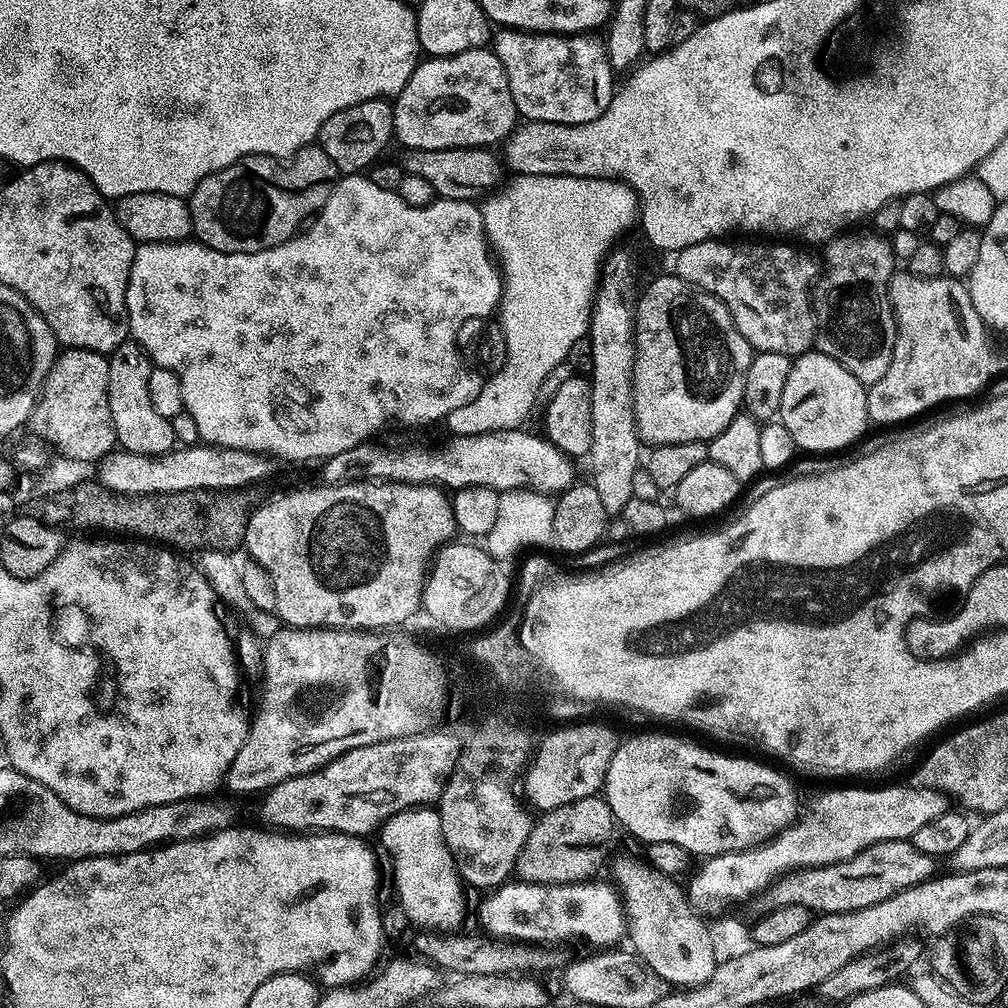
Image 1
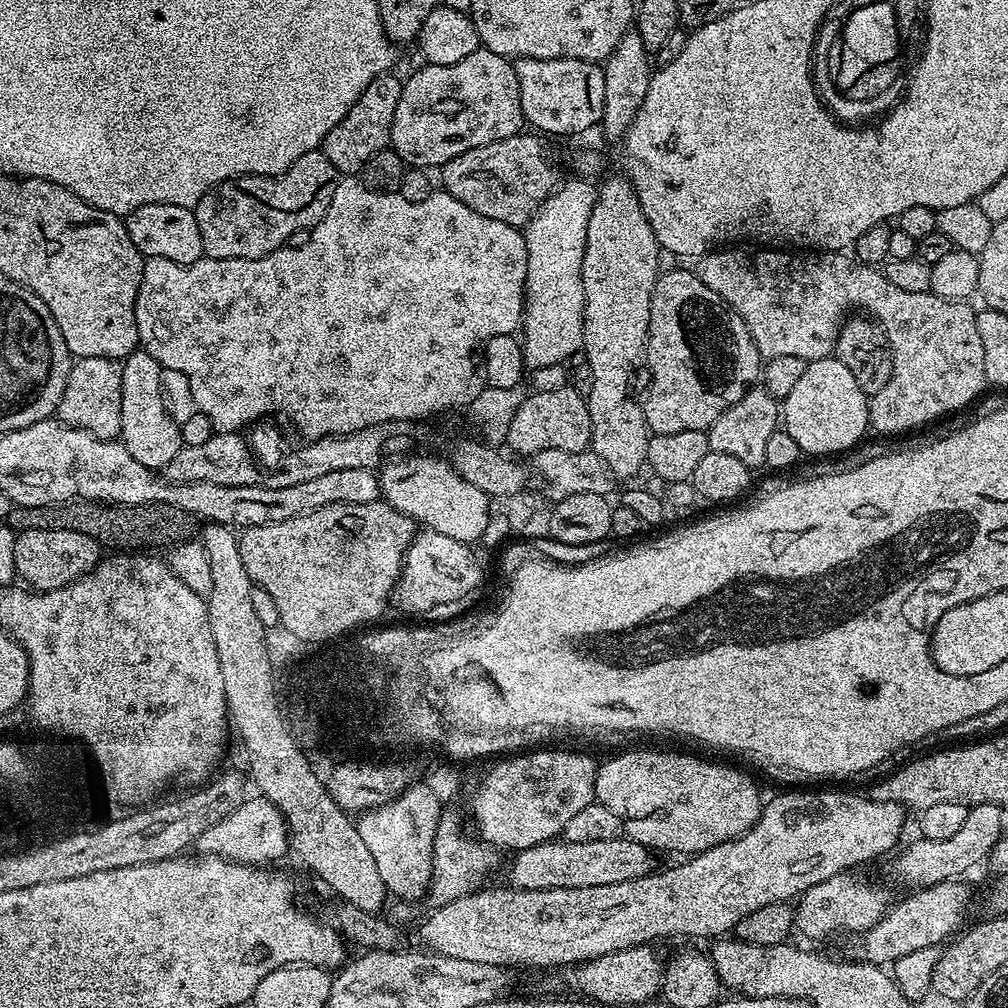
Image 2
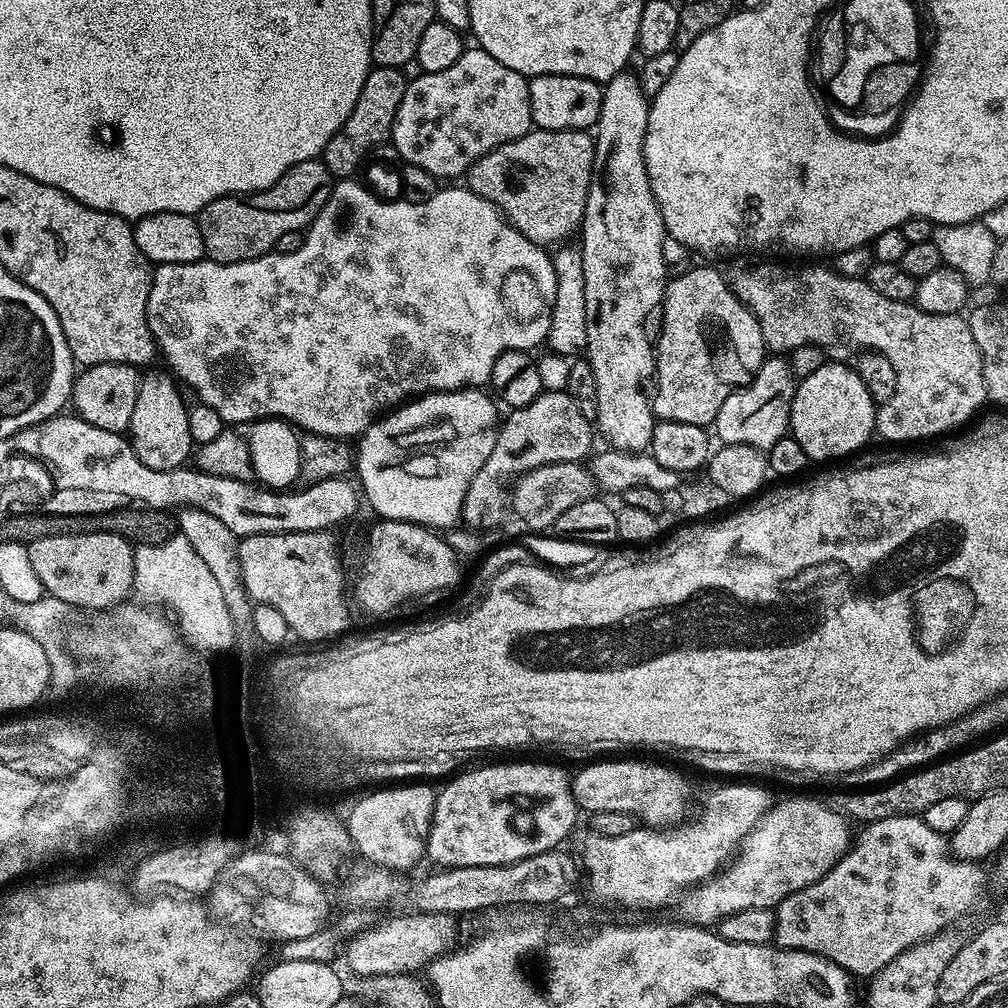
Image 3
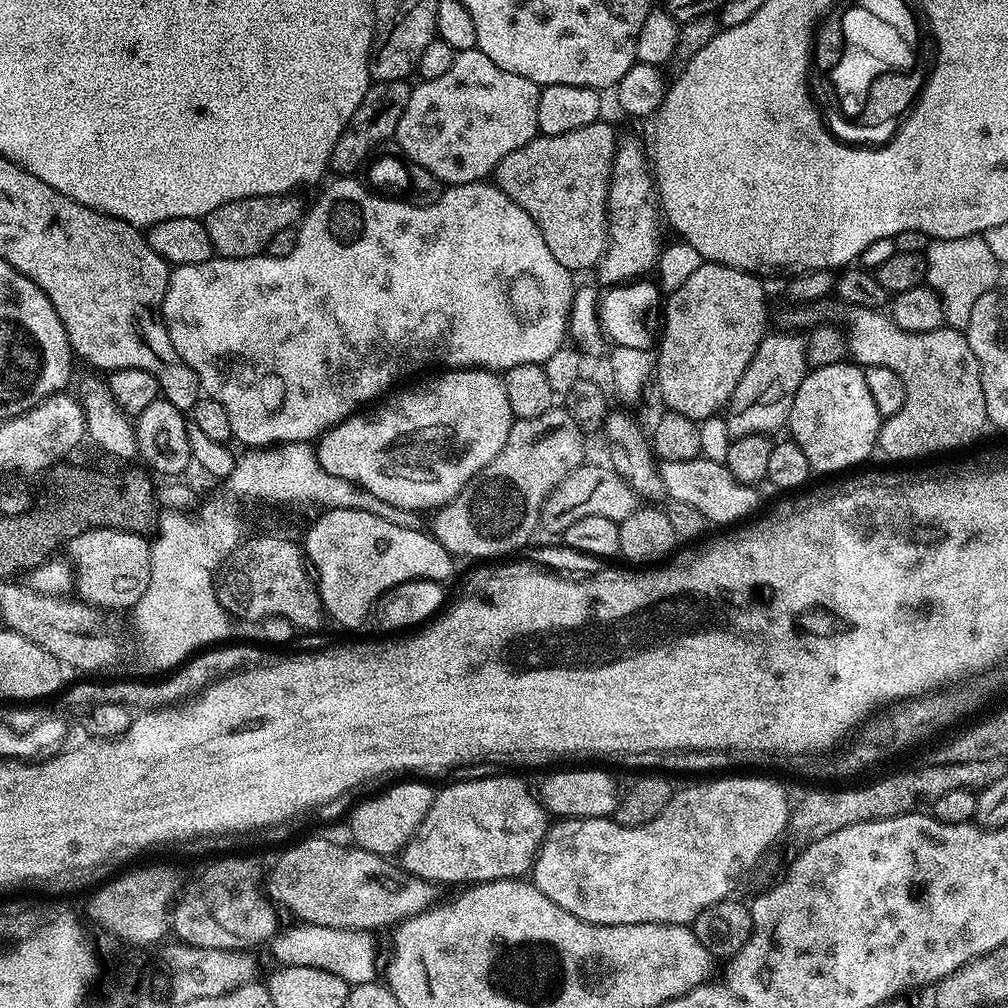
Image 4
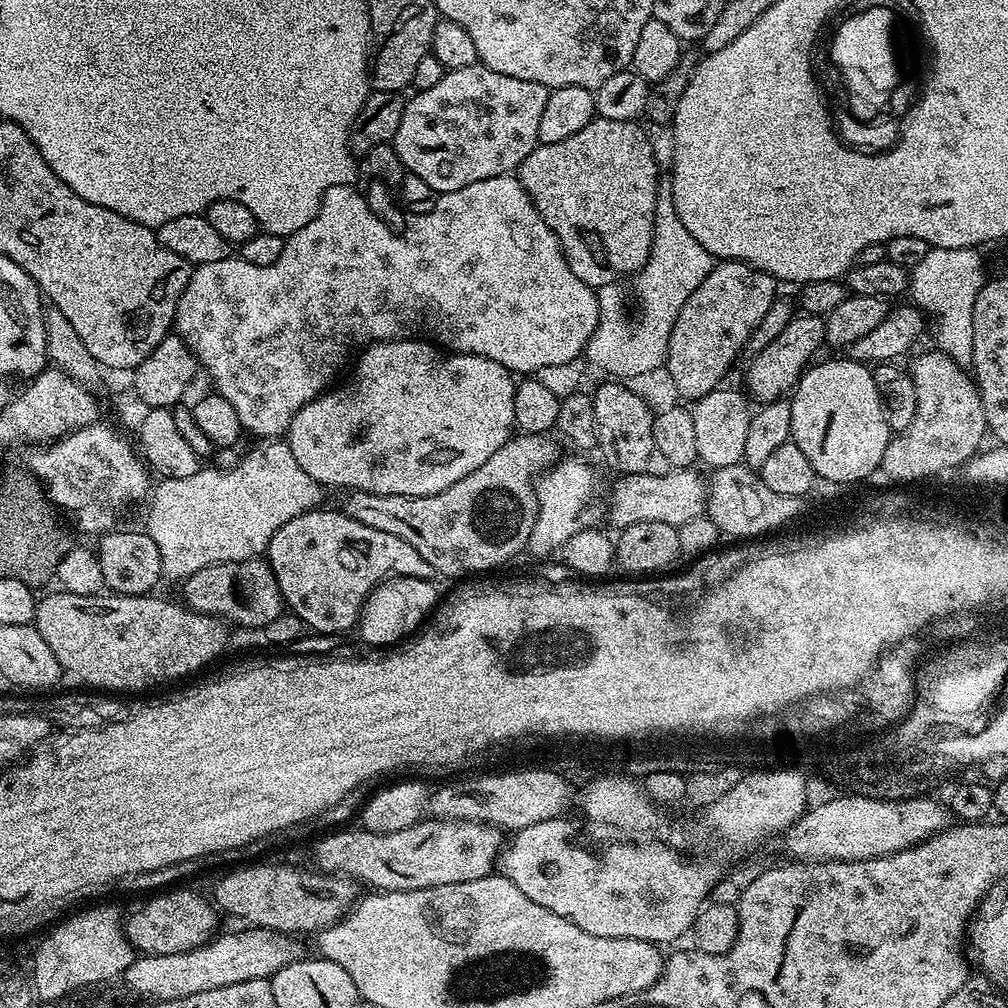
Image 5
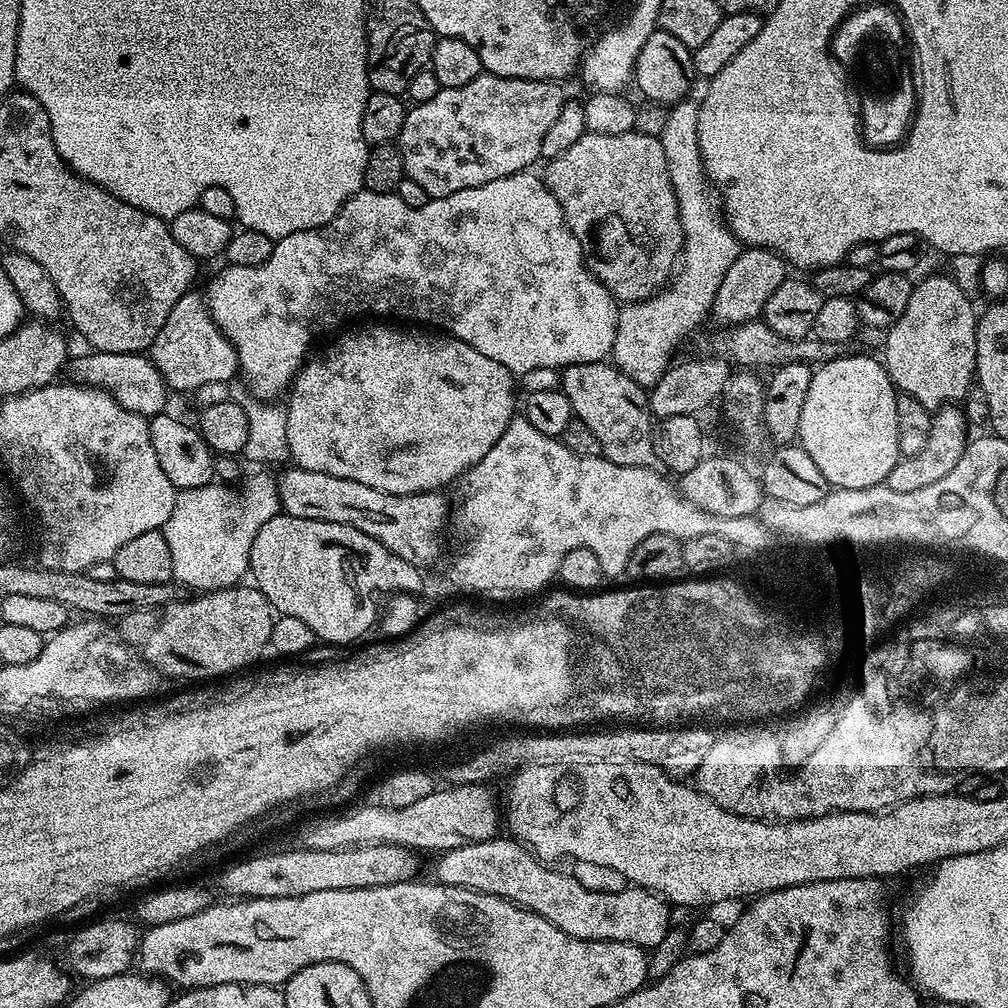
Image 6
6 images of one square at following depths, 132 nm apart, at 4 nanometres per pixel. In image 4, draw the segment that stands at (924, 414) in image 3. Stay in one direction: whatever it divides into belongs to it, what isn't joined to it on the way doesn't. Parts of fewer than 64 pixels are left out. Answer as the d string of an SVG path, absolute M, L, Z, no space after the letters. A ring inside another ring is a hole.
M861 308L853 316L852 328L847 331L851 359L860 366L890 366L906 386L902 410L880 425L879 455L892 460L920 460L935 452L964 448L986 428L988 415L978 358L974 358L961 329L945 326L929 332L906 332L883 311L870 308Z

